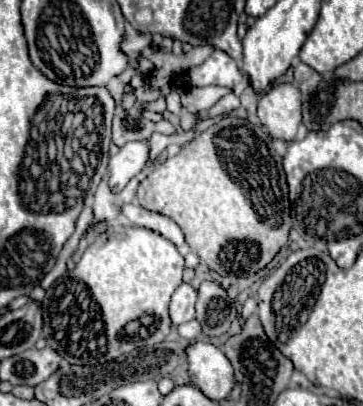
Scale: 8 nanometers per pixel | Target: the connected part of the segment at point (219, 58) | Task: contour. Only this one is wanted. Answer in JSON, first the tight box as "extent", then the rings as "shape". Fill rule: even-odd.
{"extent":[187,49,243,89],"shape":[[[215,49],[215,53],[207,57],[201,65],[191,67],[187,71],[187,77],[191,77],[191,87],[221,85],[233,89],[243,79],[243,73],[225,51]]]}

